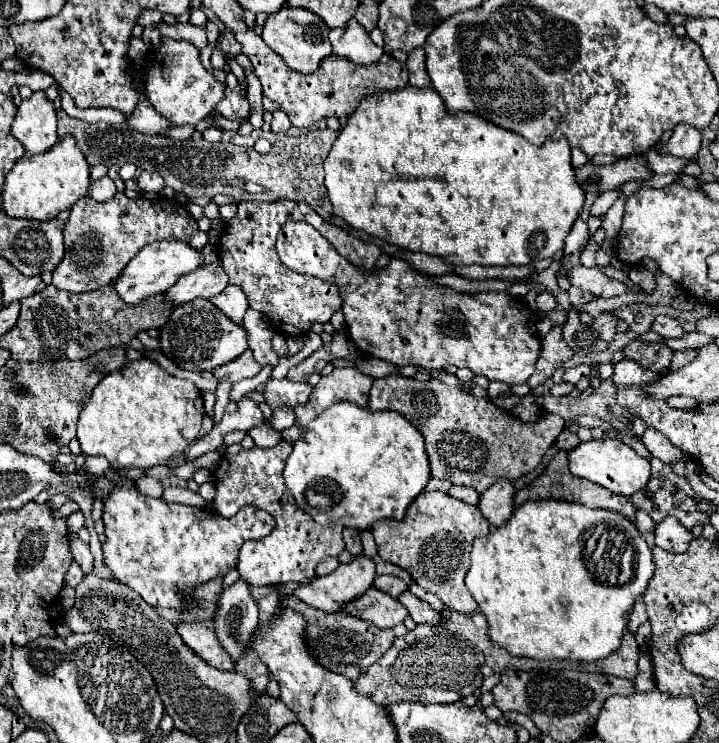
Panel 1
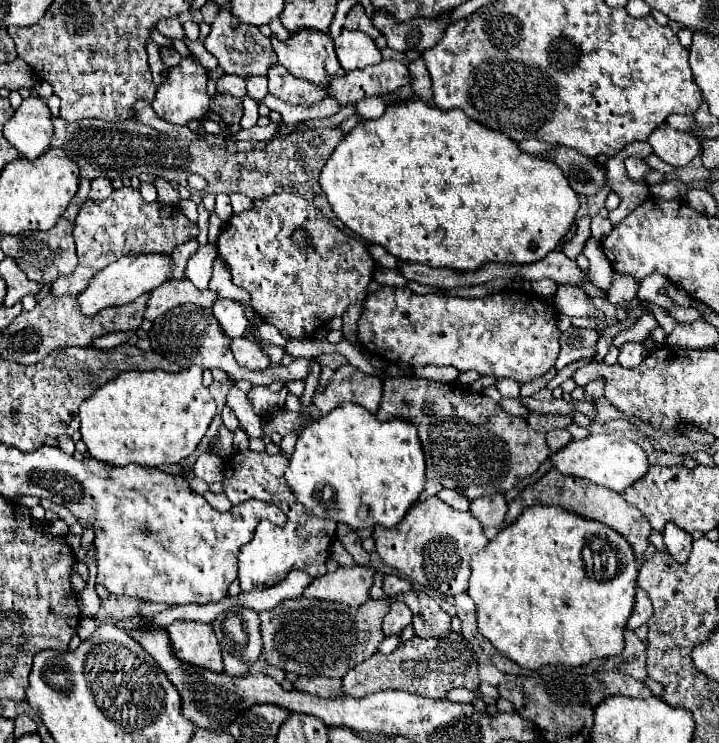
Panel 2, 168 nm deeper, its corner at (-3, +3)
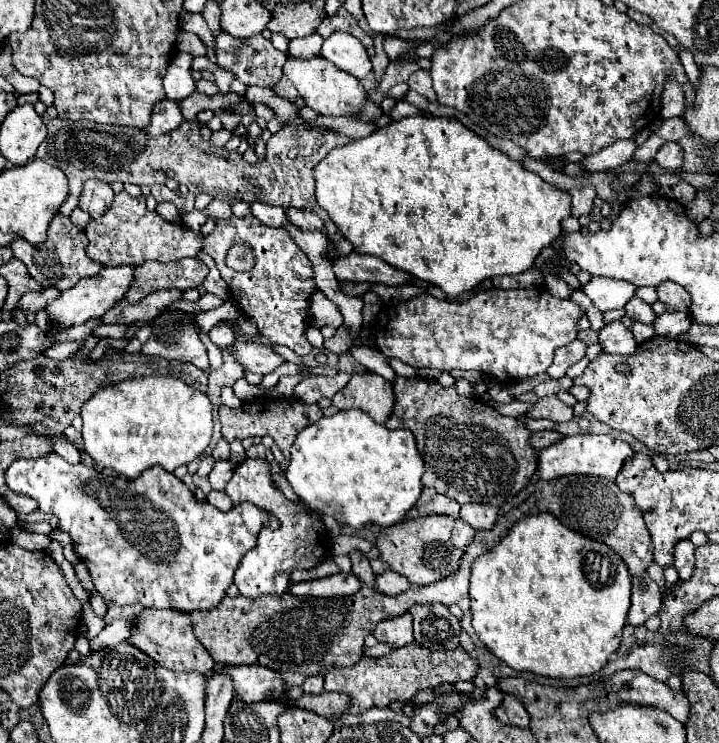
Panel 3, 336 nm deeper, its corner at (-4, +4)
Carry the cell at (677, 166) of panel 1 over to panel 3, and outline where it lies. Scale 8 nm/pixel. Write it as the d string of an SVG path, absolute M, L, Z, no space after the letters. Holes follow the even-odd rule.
M615 141L613 145L609 145L607 149L603 149L601 153L589 155L589 157L583 161L583 167L585 167L589 173L623 167L623 165L627 165L627 163L633 161L635 149L637 149L635 141Z

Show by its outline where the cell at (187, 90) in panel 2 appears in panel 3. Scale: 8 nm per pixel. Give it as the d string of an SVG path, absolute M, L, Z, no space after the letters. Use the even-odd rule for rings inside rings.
M163 99L153 107L151 123L149 123L149 127L145 127L145 131L149 131L151 135L163 135L163 133L177 129L183 121L185 119L181 113L181 105L177 101Z

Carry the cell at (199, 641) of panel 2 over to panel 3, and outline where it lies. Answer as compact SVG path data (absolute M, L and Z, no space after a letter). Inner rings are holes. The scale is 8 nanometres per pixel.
M143 609L137 615L137 629L127 639L131 645L137 645L137 649L145 651L149 657L153 657L157 663L171 671L197 671L201 675L209 675L215 669L215 661L211 653L197 641L193 629L191 629L191 617L181 611L169 611L169 609Z

